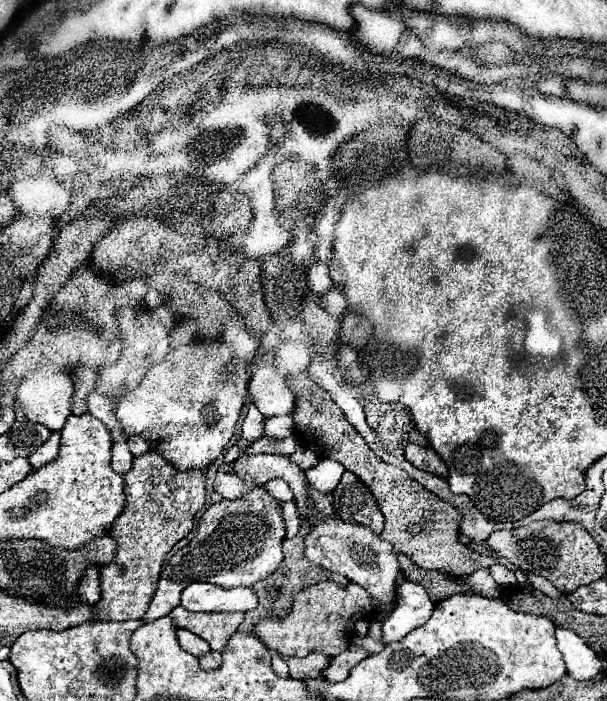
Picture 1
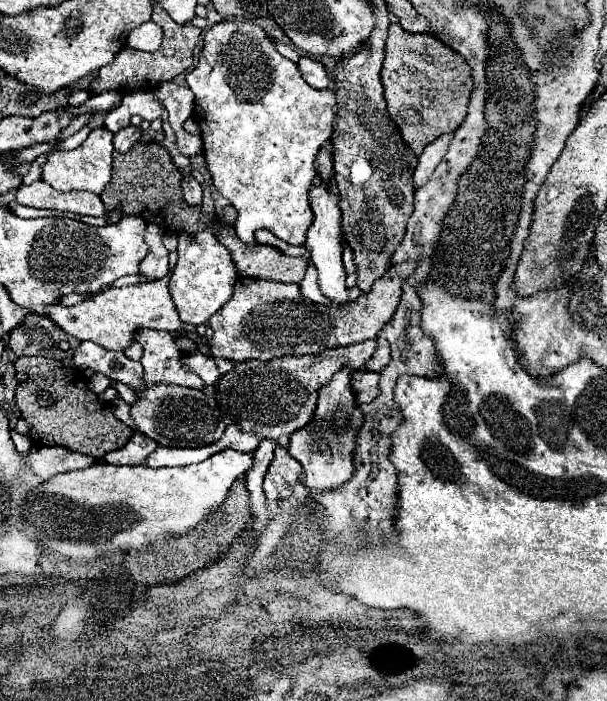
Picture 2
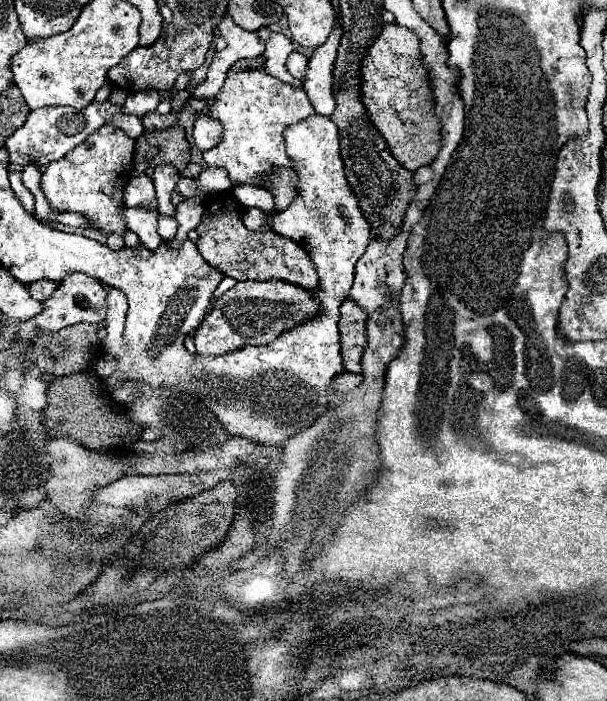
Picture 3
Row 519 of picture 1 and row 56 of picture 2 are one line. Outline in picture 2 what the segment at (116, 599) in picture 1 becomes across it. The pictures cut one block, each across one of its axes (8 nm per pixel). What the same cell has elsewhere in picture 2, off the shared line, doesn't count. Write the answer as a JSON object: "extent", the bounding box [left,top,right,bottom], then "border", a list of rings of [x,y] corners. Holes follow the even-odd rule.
{"extent":[92,4,202,94],"border":[[[158,4],[154,6],[152,12],[152,20],[162,26],[164,30],[164,40],[158,52],[140,52],[140,50],[132,50],[128,46],[122,48],[122,54],[118,54],[118,58],[114,58],[114,62],[110,66],[104,66],[98,72],[98,78],[92,82],[92,92],[108,92],[108,90],[116,90],[120,94],[128,94],[130,90],[152,90],[162,82],[168,82],[172,78],[176,78],[178,74],[186,72],[192,62],[194,62],[194,48],[200,40],[202,30],[192,26],[192,24],[176,24],[170,14],[166,10],[162,10]]]}

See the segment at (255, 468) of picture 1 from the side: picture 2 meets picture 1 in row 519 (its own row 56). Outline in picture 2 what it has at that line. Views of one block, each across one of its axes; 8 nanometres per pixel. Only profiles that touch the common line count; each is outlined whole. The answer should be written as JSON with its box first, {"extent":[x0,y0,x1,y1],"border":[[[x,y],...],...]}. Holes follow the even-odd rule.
{"extent":[298,56,328,90],"border":[[[302,56],[298,62],[298,68],[300,68],[302,78],[312,88],[318,88],[318,90],[328,88],[328,76],[326,76],[326,68],[322,62],[318,62],[316,58],[310,58],[310,56]]]}

